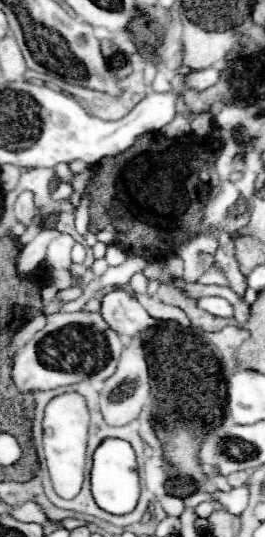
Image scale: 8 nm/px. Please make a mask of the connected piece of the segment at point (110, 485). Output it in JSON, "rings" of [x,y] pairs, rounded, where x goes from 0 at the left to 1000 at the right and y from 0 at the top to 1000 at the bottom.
{"rings":[[[392,818],[370,836],[355,840],[355,866],[347,866],[347,922],[377,948],[468,959],[491,955],[528,926],[528,899],[513,877],[513,847],[491,825],[460,818]]]}

